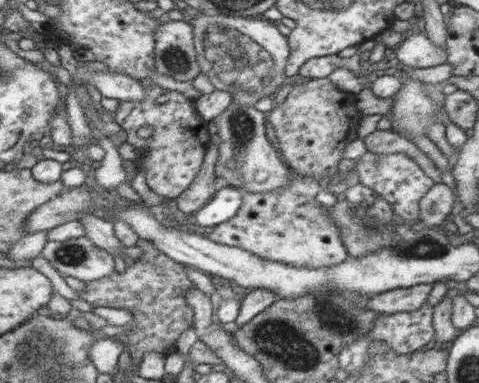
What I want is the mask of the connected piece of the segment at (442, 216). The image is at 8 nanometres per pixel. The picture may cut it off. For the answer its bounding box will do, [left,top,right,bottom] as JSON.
[419,183,454,228]

